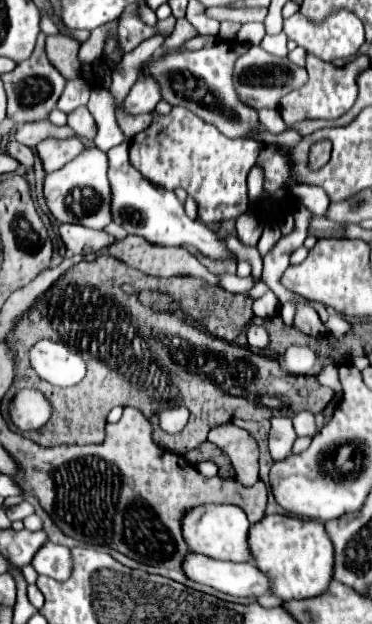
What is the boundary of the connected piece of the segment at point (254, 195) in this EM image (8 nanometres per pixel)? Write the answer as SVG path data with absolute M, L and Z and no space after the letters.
M253 167L249 171L249 177L247 177L247 185L249 185L249 201L253 203L253 199L259 199L261 197L261 187L263 187L265 179L261 175L261 167Z

